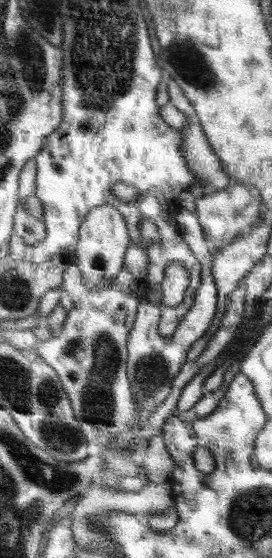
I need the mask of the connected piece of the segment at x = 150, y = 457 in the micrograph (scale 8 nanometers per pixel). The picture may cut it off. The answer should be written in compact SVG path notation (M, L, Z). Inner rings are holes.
M163 432L148 440L147 453L140 463L140 475L147 483L166 483L174 463L165 445Z

